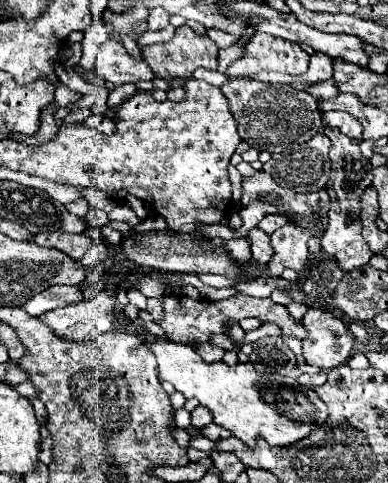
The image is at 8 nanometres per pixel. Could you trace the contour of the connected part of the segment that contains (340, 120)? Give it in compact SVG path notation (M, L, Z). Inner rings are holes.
M329 111L323 115L323 121L332 128L338 128L349 139L362 140L363 126L357 119L344 111Z

